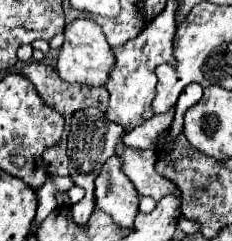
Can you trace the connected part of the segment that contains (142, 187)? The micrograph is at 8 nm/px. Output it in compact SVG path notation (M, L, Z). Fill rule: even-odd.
M123 141L117 143L115 155L123 161L123 173L131 179L139 195L149 195L153 199L161 199L167 193L177 193L177 187L171 185L169 179L161 177L155 171L155 151L151 149L131 149Z

